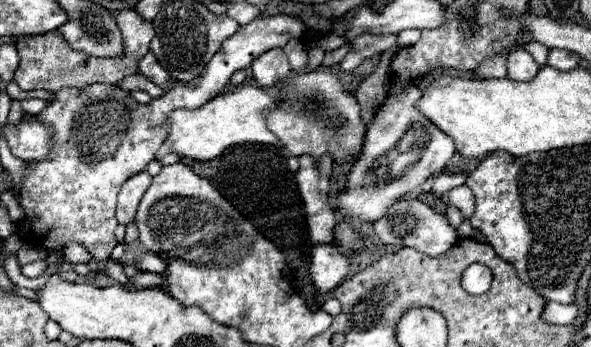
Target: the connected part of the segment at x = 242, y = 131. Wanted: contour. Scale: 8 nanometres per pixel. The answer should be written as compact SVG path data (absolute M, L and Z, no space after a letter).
M242 84L242 86L226 88L224 92L220 92L218 96L214 96L196 110L176 110L168 116L170 120L168 136L160 146L156 160L160 160L170 152L194 160L212 160L234 144L246 144L246 142L280 144L280 140L266 128L266 120L264 120L264 110L274 106L276 106L276 98L266 94L262 88Z

